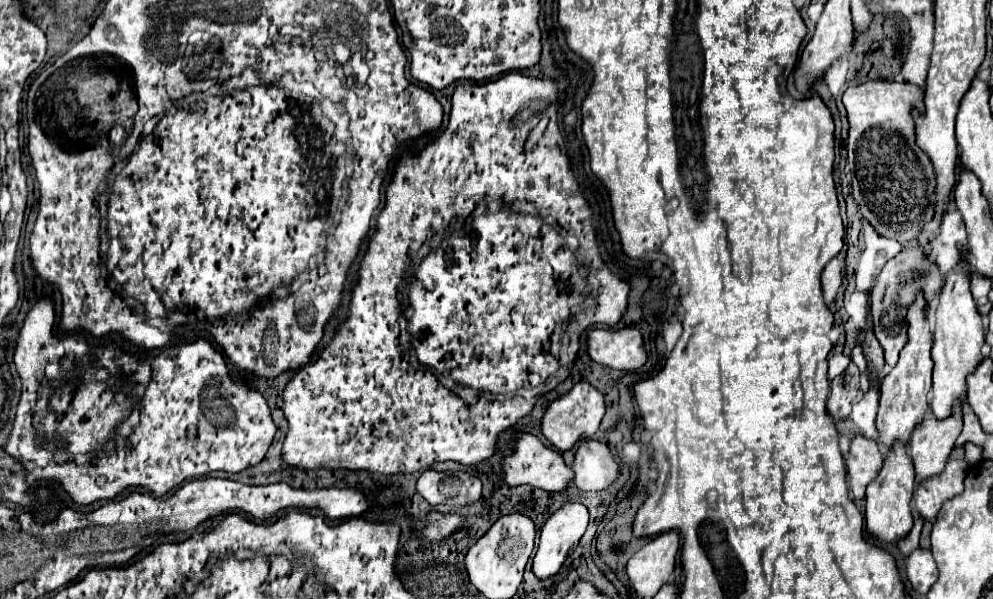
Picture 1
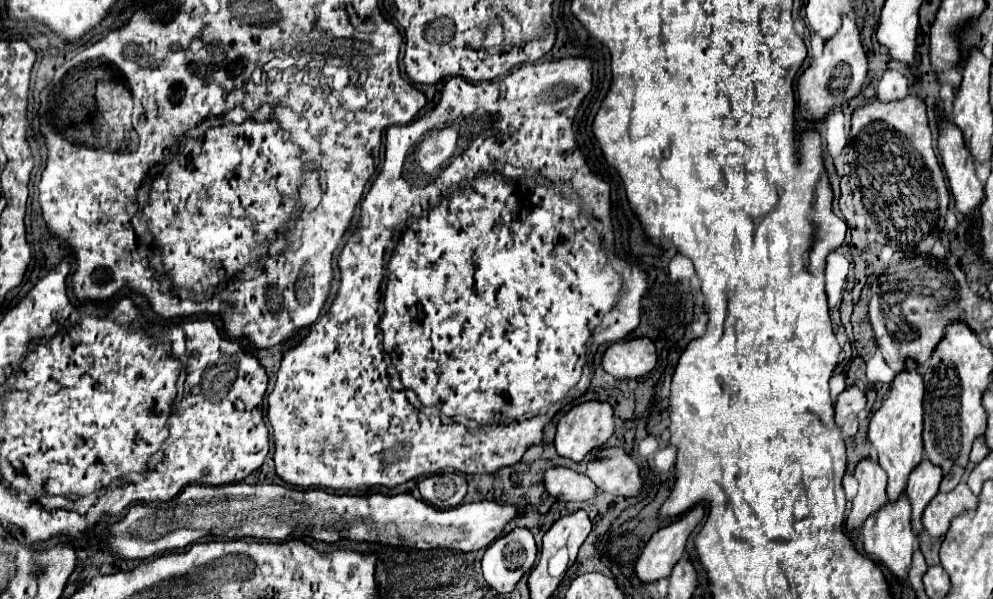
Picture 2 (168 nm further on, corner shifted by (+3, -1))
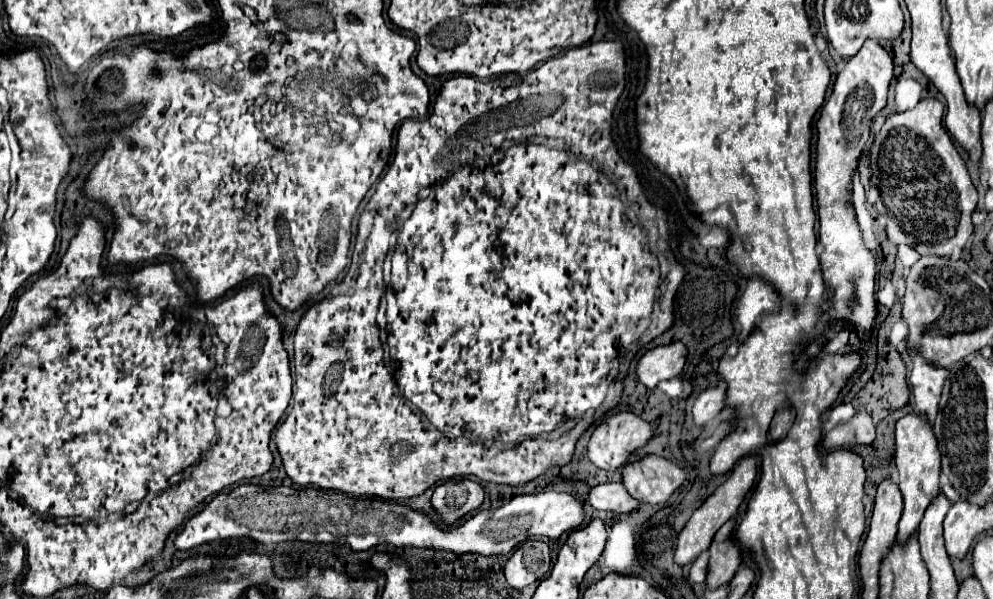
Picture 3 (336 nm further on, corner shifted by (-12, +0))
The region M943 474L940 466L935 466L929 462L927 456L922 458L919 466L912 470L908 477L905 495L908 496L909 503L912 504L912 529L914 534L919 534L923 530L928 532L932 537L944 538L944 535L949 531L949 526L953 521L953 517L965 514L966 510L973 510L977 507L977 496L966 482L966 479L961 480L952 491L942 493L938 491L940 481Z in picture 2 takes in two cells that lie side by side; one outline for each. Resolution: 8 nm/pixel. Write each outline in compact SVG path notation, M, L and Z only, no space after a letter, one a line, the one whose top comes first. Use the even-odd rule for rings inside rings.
M927 456L922 458L922 462L915 467L915 470L912 470L908 477L905 495L908 496L909 503L912 504L914 534L918 535L923 531L921 522L923 511L931 499L938 494L942 477L940 466L935 466L929 462Z
M963 479L952 491L948 493L939 491L931 499L921 518L923 530L932 537L944 538L953 517L965 514L966 510L975 509L977 503L977 496L968 487L966 479Z

